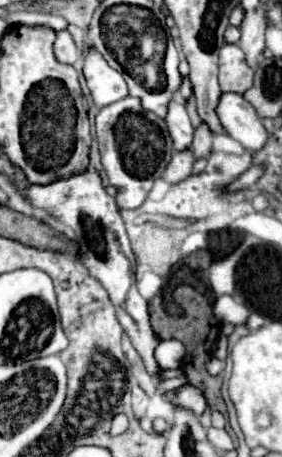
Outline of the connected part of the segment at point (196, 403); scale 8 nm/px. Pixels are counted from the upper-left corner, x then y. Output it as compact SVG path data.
M185 384L185 386L181 386L179 390L169 392L169 394L167 394L167 400L169 400L171 404L175 404L175 400L171 400L171 396L175 396L175 392L179 392L179 404L183 404L185 408L191 408L195 414L201 416L203 410L207 408L207 402L205 402L203 392L201 392L199 388L191 386L191 384Z

